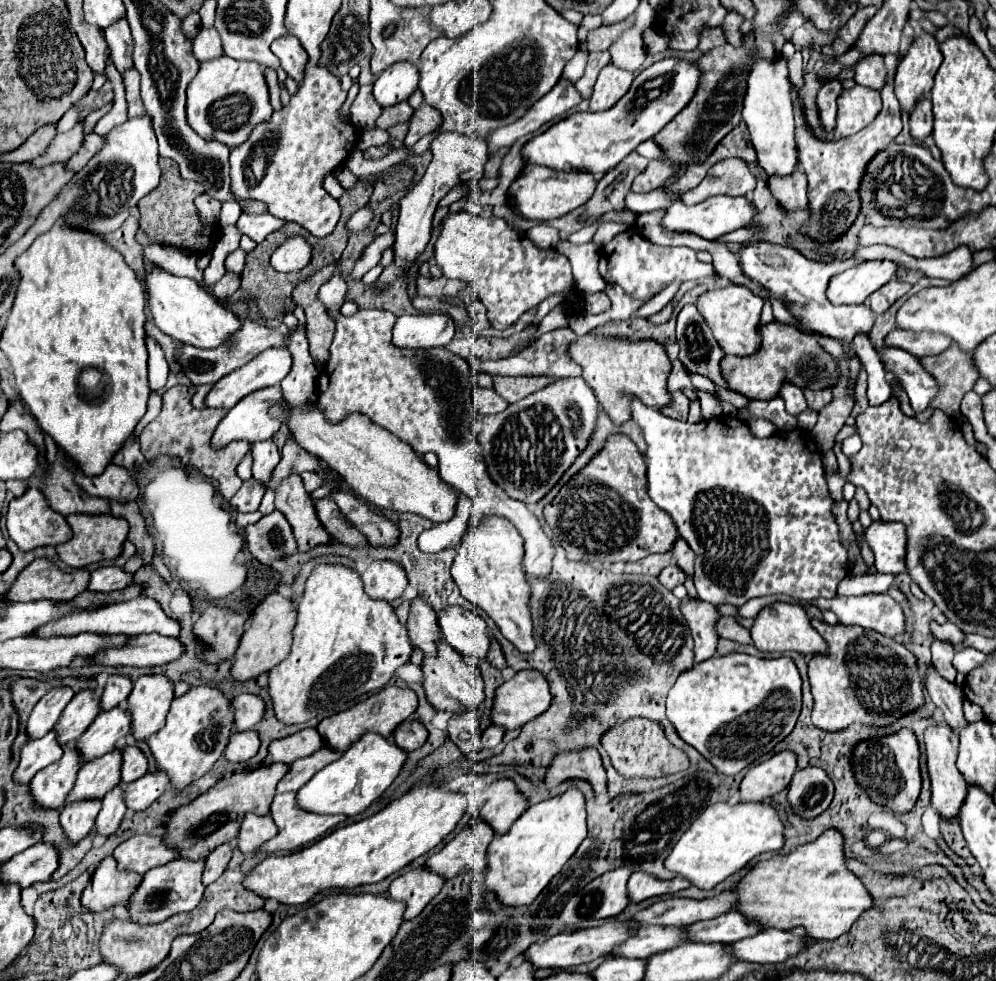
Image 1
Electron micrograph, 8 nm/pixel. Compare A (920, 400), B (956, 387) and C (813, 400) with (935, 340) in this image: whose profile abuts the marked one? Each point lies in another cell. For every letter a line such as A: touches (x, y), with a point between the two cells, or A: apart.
A: touches (903, 349)
B: touches (935, 354)
C: apart

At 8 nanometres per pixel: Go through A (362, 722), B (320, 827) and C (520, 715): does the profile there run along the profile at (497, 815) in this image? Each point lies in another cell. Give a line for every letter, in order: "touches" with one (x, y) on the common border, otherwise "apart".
A: apart
B: apart
C: apart

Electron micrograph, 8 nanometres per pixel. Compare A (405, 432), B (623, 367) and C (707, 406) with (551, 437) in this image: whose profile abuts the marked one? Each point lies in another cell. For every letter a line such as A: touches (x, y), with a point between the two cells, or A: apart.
A: touches (487, 466)
B: touches (591, 389)
C: apart

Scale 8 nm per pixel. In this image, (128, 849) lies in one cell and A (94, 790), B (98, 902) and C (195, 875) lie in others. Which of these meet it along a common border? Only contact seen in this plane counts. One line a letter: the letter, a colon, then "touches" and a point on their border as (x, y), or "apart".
A: apart
B: touches (124, 869)
C: touches (160, 865)

